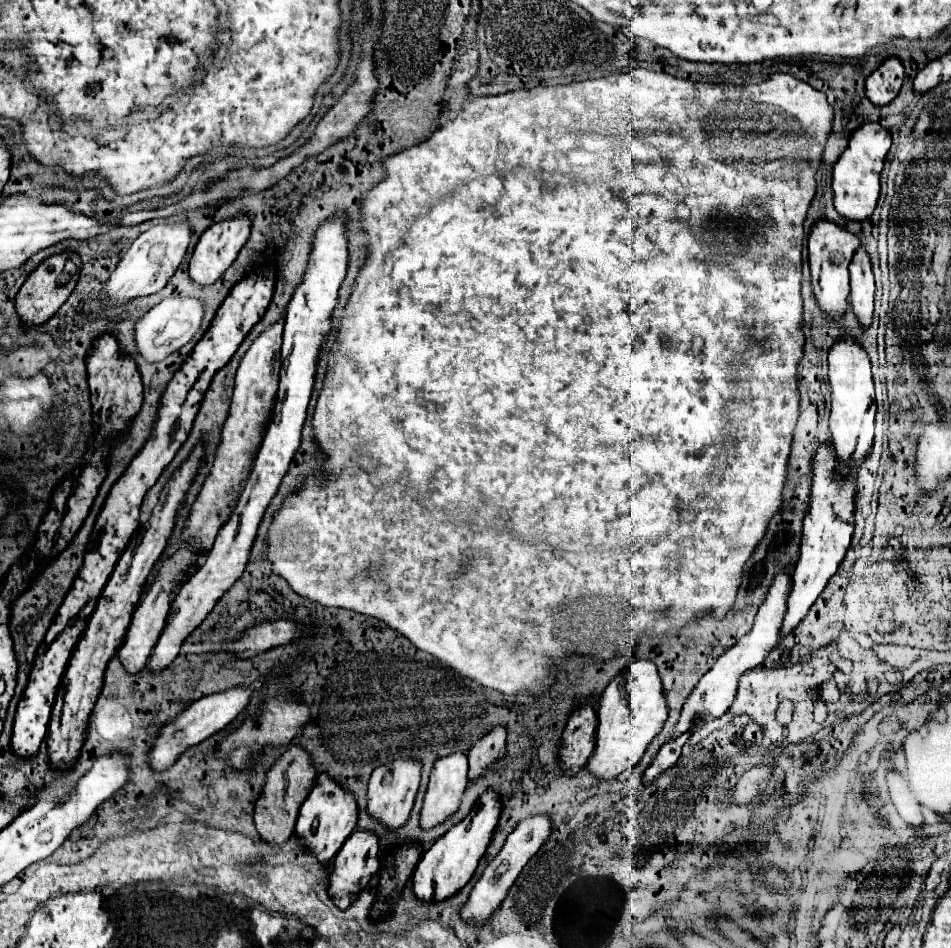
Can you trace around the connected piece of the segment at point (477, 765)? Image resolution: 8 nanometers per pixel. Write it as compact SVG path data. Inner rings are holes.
M494 725L482 737L478 737L468 749L468 763L470 763L470 779L476 779L492 761L504 757L506 747L506 727Z

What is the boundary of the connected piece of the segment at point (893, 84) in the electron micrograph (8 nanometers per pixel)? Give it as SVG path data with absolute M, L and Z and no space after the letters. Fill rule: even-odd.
M888 57L874 73L866 77L866 97L874 105L888 105L900 91L904 67L898 57Z

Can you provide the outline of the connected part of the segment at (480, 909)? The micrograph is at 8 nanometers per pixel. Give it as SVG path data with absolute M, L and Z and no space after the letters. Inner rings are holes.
M536 813L536 815L530 815L530 817L522 819L522 821L518 821L518 825L508 835L508 839L506 839L504 847L500 849L500 853L488 863L482 877L476 881L468 903L462 907L462 917L466 921L472 919L474 923L488 921L488 917L500 907L500 901L506 897L506 891L512 887L512 883L516 881L516 877L520 875L524 865L548 841L550 833L552 833L552 815L550 813Z

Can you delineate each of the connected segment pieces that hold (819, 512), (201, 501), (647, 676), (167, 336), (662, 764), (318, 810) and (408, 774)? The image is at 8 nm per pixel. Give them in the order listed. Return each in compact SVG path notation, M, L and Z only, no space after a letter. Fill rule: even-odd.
M832 439L828 443L818 445L814 457L812 457L812 481L810 481L810 507L804 515L804 533L802 533L802 545L800 545L800 559L794 569L794 587L792 597L788 597L788 617L784 621L782 637L788 635L808 613L812 603L818 599L822 589L826 587L828 579L836 573L840 563L846 557L846 551L850 547L850 539L854 533L854 509L856 509L856 475L858 467L852 469L852 473L846 473L846 477L836 477L836 471L840 471L840 461L836 461L836 451L832 445Z
M284 315L276 323L272 323L266 331L262 331L260 337L254 339L254 343L242 357L240 367L236 371L236 387L232 395L230 415L222 429L222 443L216 451L214 467L208 479L204 481L196 503L190 509L190 517L182 533L184 541L196 541L196 545L200 545L204 553L212 549L218 529L230 517L236 505L242 481L248 477L252 461L256 457L256 451L252 449L252 445L256 445L256 429L260 429L260 421L264 421L264 409L268 409L268 401L272 401L272 397L276 397L276 391L278 391L282 331L284 331Z
M634 661L618 679L612 679L604 689L598 703L598 727L596 727L596 755L588 761L588 769L600 779L612 779L628 767L634 767L644 755L648 743L662 729L668 717L662 683L654 661Z
M166 297L156 307L152 307L136 323L136 345L146 361L162 361L172 351L186 345L198 331L204 317L204 303L198 297Z
M686 731L686 733L678 735L678 737L672 737L672 739L668 739L668 741L658 749L652 765L650 765L650 767L646 769L646 773L644 773L644 783L650 783L650 781L656 779L664 769L672 767L672 765L678 761L680 749L682 749L682 745L690 739L690 735L692 735L692 731Z
M320 773L310 795L302 803L296 821L296 833L304 839L304 845L312 853L316 853L322 863L328 863L340 851L340 845L346 841L346 837L356 829L356 823L358 823L356 797L348 793L348 789L334 777L328 777L328 773Z
M398 757L392 761L390 767L380 765L378 769L374 769L374 773L370 777L370 785L368 785L368 813L372 817L380 819L390 829L398 829L400 825L404 825L412 811L414 797L418 793L420 769L422 769L420 761L410 759L410 757Z

